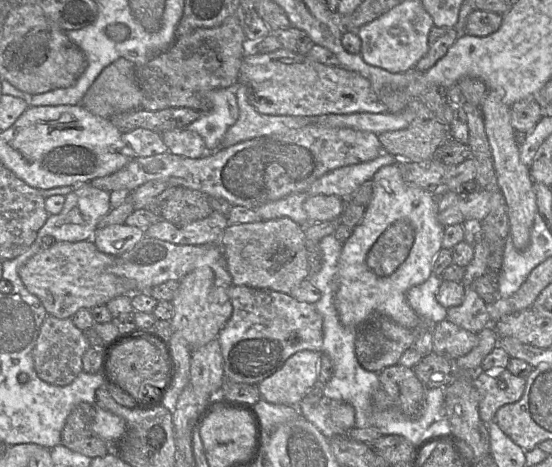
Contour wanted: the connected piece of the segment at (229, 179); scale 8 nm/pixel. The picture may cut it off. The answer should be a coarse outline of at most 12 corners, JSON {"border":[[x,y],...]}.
{"border":[[307,125],[187,158],[132,159],[89,184],[159,180],[255,210],[384,152]]}

